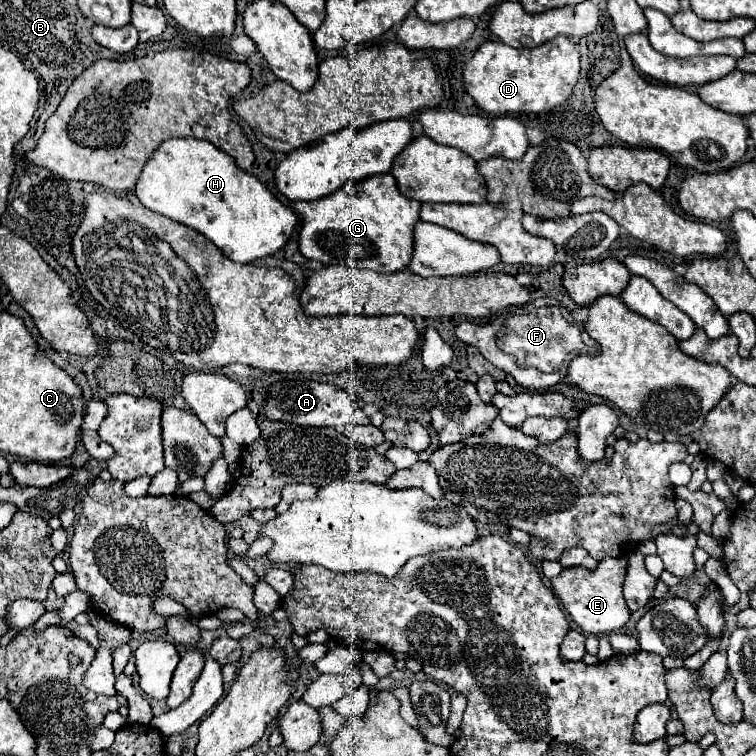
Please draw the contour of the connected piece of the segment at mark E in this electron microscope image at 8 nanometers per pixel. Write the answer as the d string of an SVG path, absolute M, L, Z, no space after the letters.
M627 557L603 559L599 561L595 571L583 567L569 567L563 569L557 577L551 579L551 587L565 605L571 619L591 635L609 635L619 631L629 621L629 609L623 599L623 583L627 575Z

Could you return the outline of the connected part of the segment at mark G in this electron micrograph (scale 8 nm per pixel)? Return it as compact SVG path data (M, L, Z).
M391 173L373 175L363 181L347 181L345 187L315 201L295 201L293 209L301 217L299 251L307 259L315 259L323 265L345 265L359 269L373 269L377 273L397 273L411 261L413 249L413 227L419 221L421 203L407 199L399 193L395 177Z

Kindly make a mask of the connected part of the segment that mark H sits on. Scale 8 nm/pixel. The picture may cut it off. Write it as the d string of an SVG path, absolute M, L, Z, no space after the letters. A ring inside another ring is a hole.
M203 139L163 141L149 155L135 195L147 209L205 235L235 263L253 263L273 255L287 243L297 225L297 215L257 177L239 169L233 157Z

